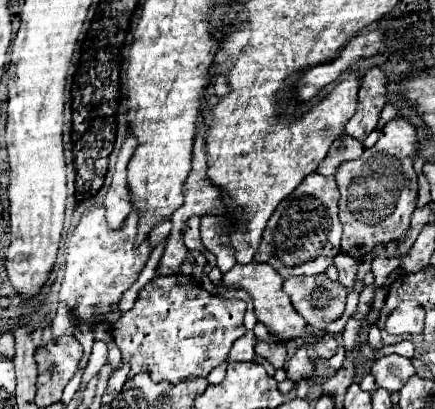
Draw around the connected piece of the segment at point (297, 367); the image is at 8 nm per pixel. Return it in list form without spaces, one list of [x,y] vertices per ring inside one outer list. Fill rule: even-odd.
[[[304,342],[286,364],[286,377],[294,381],[294,383],[299,382],[301,379],[309,378],[312,375],[312,361],[308,357],[307,345],[308,342]]]

